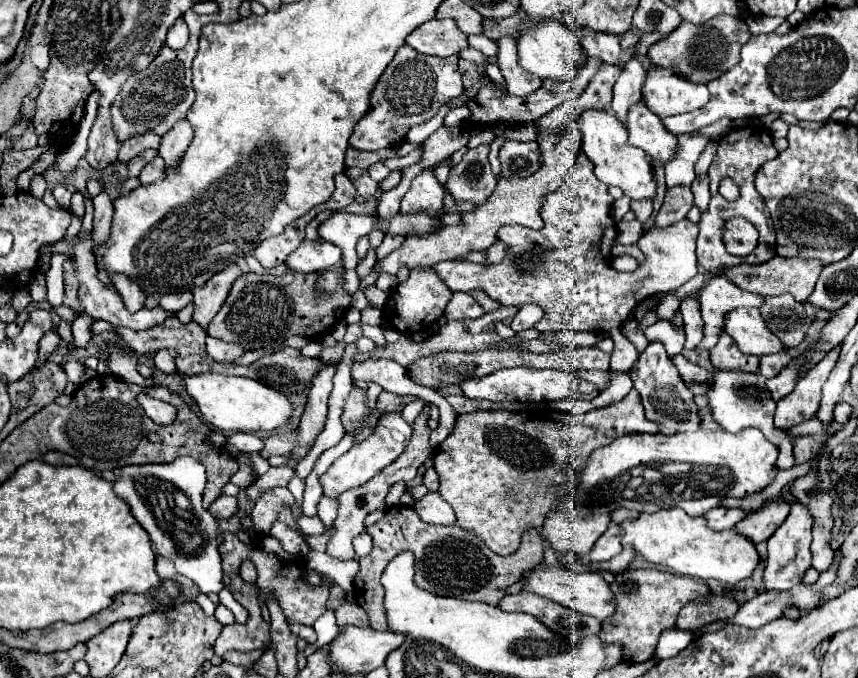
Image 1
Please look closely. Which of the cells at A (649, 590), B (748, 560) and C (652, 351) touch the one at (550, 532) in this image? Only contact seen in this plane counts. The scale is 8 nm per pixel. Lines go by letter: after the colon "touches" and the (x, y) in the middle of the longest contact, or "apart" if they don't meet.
A: apart
B: touches (672, 507)
C: touches (680, 432)

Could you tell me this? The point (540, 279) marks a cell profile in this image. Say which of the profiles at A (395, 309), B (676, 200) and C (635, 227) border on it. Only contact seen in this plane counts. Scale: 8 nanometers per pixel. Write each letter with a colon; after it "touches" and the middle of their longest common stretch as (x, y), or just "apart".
A: touches (441, 280)
B: touches (669, 225)
C: touches (616, 231)

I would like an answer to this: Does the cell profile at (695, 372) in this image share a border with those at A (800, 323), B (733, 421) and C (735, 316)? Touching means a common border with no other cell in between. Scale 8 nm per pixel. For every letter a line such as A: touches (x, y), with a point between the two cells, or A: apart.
A: apart
B: touches (708, 383)
C: apart

